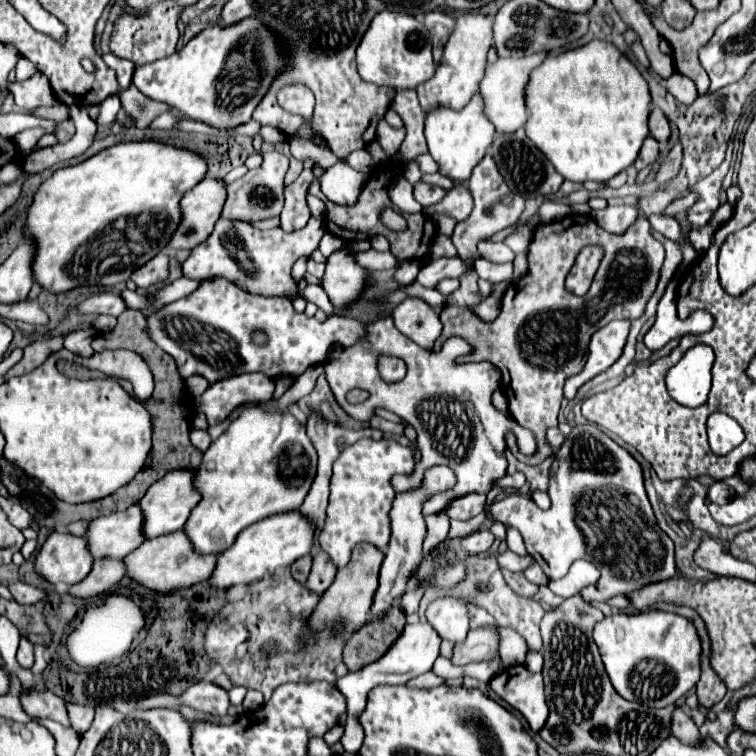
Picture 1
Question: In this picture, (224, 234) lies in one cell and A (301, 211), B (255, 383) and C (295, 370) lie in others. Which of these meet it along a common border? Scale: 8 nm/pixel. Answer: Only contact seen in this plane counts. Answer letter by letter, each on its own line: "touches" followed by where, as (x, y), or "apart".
A: touches (296, 229)
B: apart
C: touches (246, 289)

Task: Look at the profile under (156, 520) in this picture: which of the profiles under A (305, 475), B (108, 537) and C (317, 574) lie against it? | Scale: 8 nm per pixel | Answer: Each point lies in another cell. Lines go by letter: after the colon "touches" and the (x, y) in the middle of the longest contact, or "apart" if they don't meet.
A: touches (198, 501)
B: touches (142, 521)
C: apart

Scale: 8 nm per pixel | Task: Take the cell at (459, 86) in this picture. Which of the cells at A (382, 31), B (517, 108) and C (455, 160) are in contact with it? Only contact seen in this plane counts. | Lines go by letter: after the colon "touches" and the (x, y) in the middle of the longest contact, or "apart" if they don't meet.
A: touches (429, 78)
B: touches (482, 78)
C: touches (451, 107)

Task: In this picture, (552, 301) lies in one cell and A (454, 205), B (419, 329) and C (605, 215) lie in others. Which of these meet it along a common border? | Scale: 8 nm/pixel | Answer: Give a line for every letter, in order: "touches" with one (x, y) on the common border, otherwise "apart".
A: apart
B: touches (441, 330)
C: touches (610, 231)

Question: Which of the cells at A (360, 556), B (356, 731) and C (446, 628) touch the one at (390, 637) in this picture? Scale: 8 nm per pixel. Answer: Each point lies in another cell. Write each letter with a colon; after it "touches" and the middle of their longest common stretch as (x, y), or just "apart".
A: touches (360, 627)
B: touches (382, 655)
C: apart

